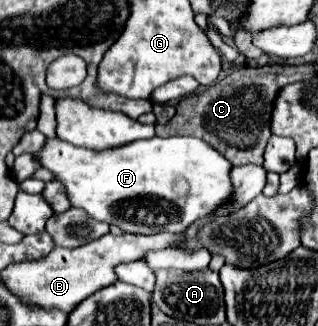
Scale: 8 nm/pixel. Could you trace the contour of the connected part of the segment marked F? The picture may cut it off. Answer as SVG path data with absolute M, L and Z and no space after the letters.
M173 136L173 138L149 138L137 140L127 146L107 148L103 152L93 152L89 148L79 148L63 140L47 138L47 144L33 154L33 158L55 174L65 186L65 192L75 208L83 208L91 218L107 224L117 224L129 234L159 234L159 232L183 232L197 218L209 216L217 206L231 198L229 180L229 160L225 160L207 142L193 136Z

